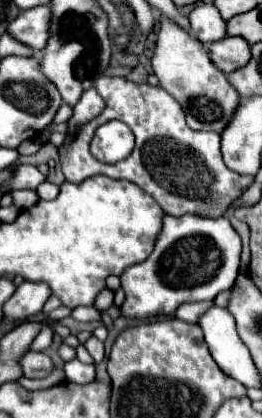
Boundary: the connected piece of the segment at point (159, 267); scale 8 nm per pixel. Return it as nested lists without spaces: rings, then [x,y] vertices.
[[[166,214],[152,254],[144,262],[126,268],[120,276],[120,284],[126,294],[120,306],[120,316],[138,320],[152,316],[174,316],[180,304],[214,300],[220,292],[232,288],[238,276],[240,250],[240,236],[224,216],[204,218],[184,214],[176,218]]]

